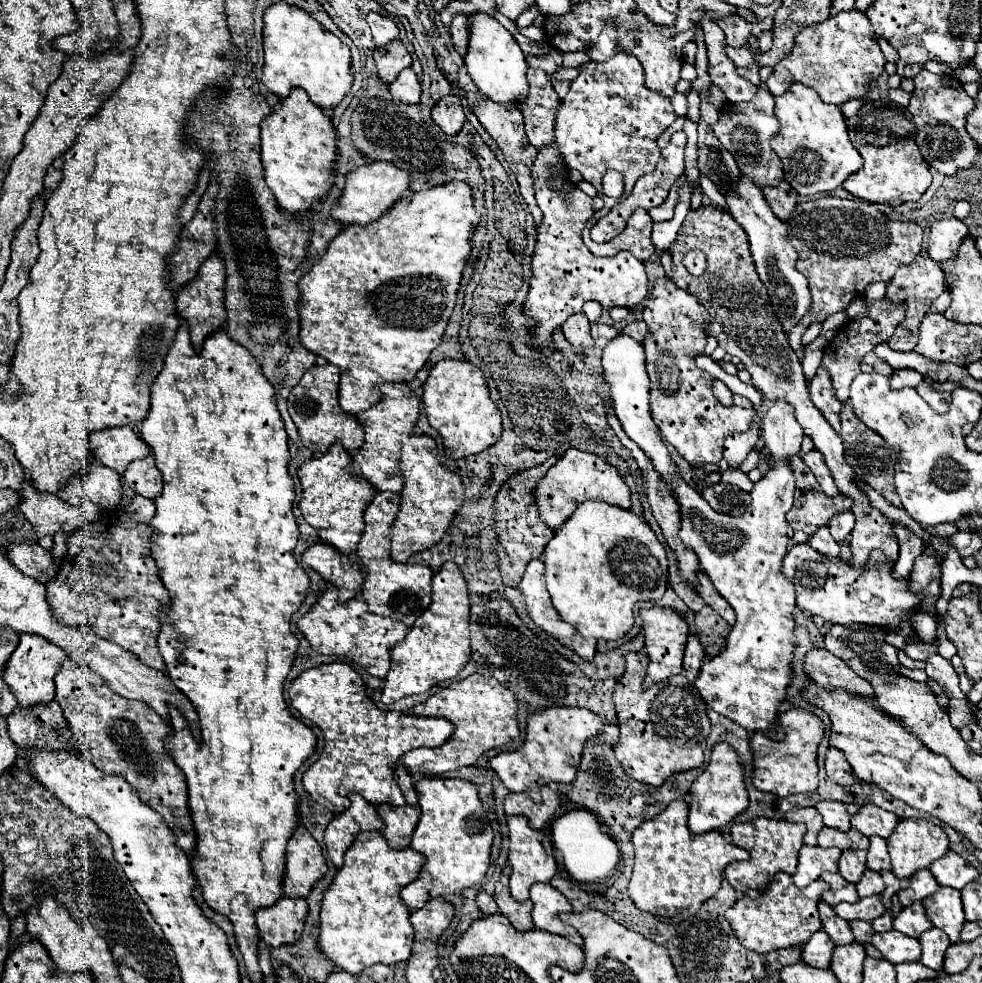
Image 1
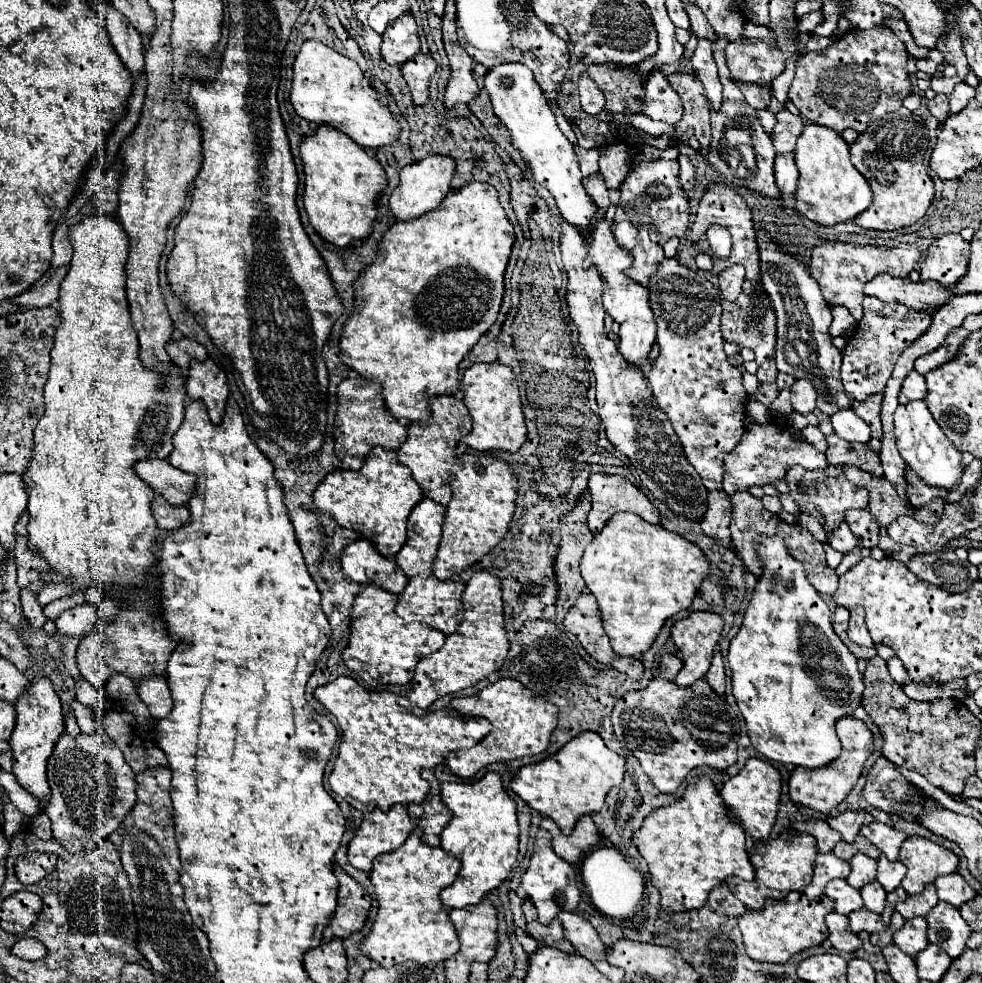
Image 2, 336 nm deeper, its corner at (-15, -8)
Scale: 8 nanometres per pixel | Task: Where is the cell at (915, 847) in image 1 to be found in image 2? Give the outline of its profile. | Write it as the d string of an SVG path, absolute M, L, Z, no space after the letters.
M907 837L899 851L899 861L907 867L901 887L909 895L921 893L923 887L933 883L939 875L955 873L959 865L959 859L953 851L925 837Z

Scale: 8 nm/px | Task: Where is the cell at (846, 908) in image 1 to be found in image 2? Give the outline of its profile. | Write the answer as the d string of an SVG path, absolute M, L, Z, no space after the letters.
M857 909L849 915L849 927L853 933L861 933L861 931L867 931L867 933L879 933L885 929L883 921L881 921L881 915L877 913L871 913L869 909Z

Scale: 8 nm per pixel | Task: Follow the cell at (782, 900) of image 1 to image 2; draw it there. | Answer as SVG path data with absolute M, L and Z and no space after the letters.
M791 891L785 899L769 899L761 911L747 911L739 917L739 929L747 955L755 961L787 963L795 953L821 945L829 935L825 925L825 915L829 911L833 911L833 901L827 895L807 899L803 893Z

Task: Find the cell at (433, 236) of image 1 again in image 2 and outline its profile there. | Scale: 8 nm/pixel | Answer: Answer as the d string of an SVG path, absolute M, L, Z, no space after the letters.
M471 181L469 185L465 185L463 189L459 189L459 193L449 193L443 199L441 207L437 207L435 211L429 211L427 215L421 215L415 221L397 221L383 235L383 241L377 251L377 259L361 275L361 293L365 293L365 295L361 295L361 309L355 309L355 313L349 317L349 321L343 327L343 335L341 335L341 343L339 343L339 347L341 347L339 359L347 367L361 373L363 377L379 379L379 383L383 385L385 403L397 419L425 421L431 417L429 399L439 397L439 395L455 395L459 391L459 363L473 349L473 345L479 341L479 337L483 333L487 333L489 327L497 321L497 313L499 313L499 307L503 301L503 275L507 269L513 241L515 241L515 231L499 203L495 187L489 183L477 183L477 181Z

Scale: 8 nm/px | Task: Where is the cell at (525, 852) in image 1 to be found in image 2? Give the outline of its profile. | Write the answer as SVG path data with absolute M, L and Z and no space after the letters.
M545 829L537 831L533 857L529 861L527 871L523 873L521 883L523 883L525 891L529 893L529 899L537 907L539 923L543 923L543 925L547 925L561 911L575 911L575 907L579 905L579 899L581 899L581 891L577 885L577 871L573 869L573 865L569 865L567 861L563 861L561 857L555 855L555 851L551 847L551 833Z

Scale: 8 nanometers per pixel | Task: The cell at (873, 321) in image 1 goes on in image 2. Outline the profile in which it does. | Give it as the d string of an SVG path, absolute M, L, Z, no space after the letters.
M865 297L863 317L843 349L841 381L845 391L857 401L865 401L873 393L883 393L897 357L927 331L927 323L931 323L929 311L911 311L901 303L883 303L881 299Z

